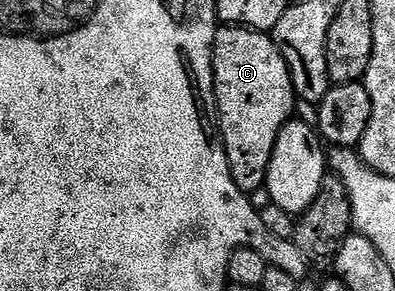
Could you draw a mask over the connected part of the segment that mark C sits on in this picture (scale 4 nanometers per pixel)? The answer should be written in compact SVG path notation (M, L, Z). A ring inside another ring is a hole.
M227 26L227 29L220 31L215 37L215 91L217 93L217 104L221 109L221 116L227 120L232 120L235 123L235 128L239 131L239 136L243 139L243 156L247 159L247 164L251 168L266 169L271 163L271 157L274 153L276 143L285 127L285 125L292 119L291 107L295 104L295 84L291 81L291 68L287 65L287 60L283 57L284 49L280 47L274 39L270 40L268 33L263 30L256 30L250 26Z

